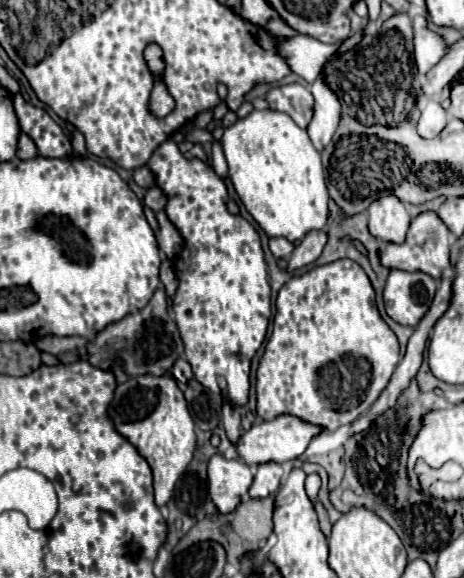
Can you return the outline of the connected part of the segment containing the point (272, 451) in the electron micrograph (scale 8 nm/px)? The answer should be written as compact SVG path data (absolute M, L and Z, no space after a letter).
M280 415L272 421L258 421L248 431L240 435L236 441L236 453L246 465L262 465L262 463L288 463L304 453L310 439L320 433L320 427L312 427L312 423L304 423L292 415Z

